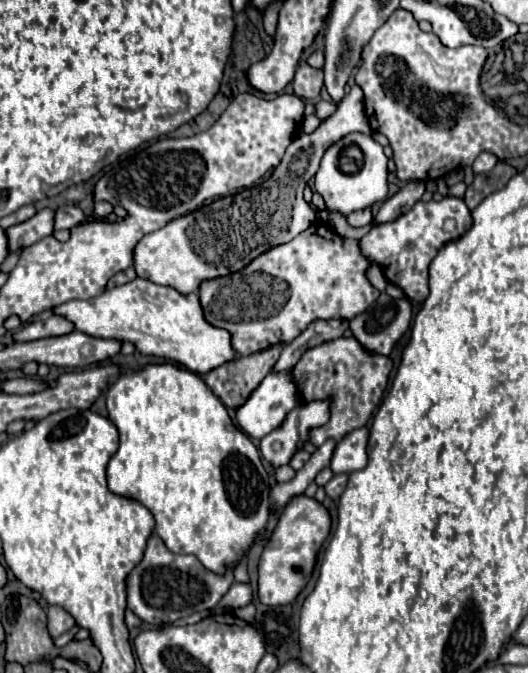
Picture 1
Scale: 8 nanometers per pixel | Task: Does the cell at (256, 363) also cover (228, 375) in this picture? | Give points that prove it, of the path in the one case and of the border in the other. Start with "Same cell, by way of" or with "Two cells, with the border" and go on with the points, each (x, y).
Same cell, by way of (242, 367)

